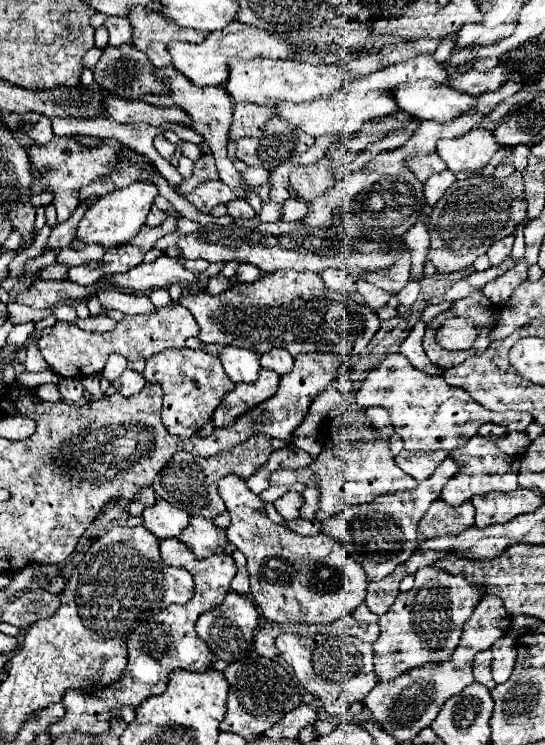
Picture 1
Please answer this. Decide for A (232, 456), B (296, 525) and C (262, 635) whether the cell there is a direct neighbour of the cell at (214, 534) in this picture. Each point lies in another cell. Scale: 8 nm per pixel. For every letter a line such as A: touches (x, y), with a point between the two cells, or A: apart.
A: touches (201, 517)
B: apart
C: apart

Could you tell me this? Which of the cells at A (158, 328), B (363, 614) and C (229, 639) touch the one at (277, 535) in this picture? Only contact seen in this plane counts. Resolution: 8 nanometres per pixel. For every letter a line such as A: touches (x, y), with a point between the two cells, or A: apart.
A: apart
B: touches (357, 606)
C: touches (255, 606)

